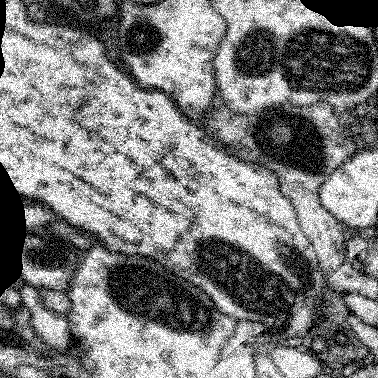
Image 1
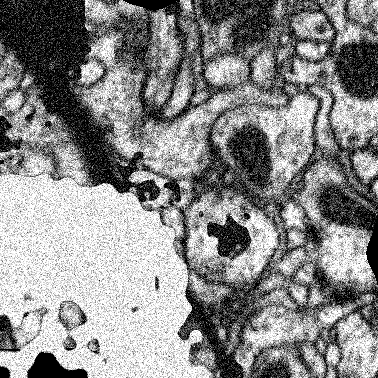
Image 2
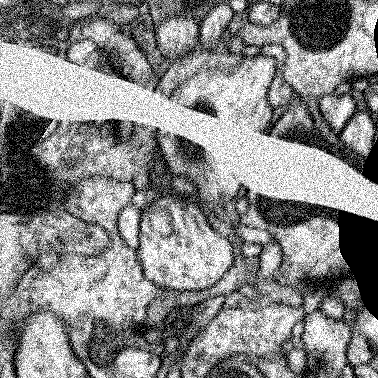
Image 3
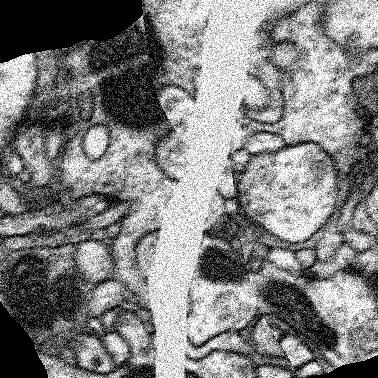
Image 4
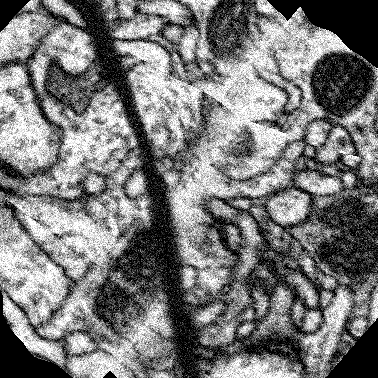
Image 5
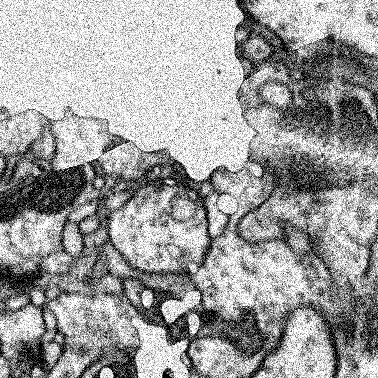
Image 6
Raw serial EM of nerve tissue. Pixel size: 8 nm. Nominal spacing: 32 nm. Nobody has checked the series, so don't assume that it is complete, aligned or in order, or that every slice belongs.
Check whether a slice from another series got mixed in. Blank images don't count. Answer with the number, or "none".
1

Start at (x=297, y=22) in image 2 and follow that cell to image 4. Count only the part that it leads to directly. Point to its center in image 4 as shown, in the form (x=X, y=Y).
(x=92, y=355)

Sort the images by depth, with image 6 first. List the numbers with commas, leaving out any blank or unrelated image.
6, 3, 5, 4, 2

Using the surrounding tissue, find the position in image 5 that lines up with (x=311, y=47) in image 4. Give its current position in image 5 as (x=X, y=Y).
(x=73, y=166)

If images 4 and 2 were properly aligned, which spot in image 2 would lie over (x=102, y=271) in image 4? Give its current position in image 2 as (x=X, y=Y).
(x=240, y=70)

